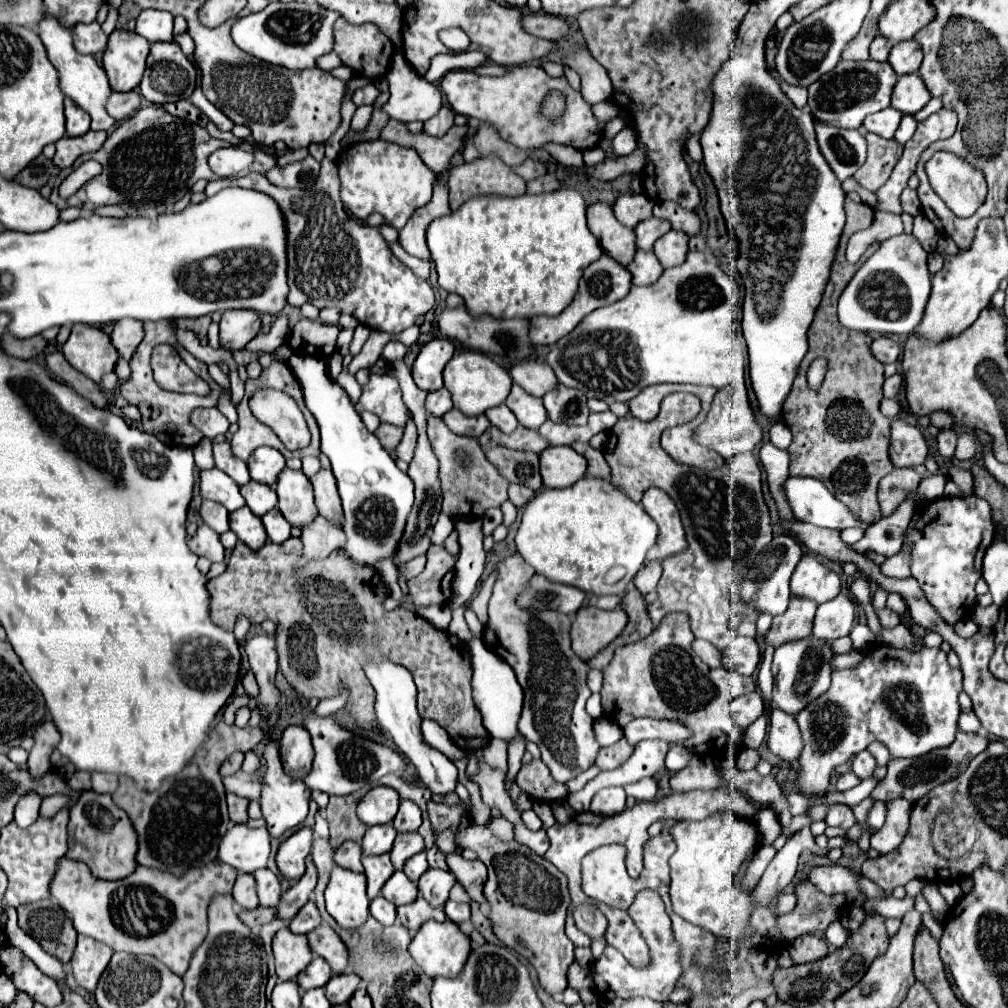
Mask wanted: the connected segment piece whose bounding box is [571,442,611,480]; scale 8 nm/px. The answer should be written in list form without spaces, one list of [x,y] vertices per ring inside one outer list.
[[[575,442],[571,448],[587,458],[587,464],[589,464],[587,466],[587,474],[589,476],[593,476],[593,478],[605,478],[605,480],[611,478],[611,468],[609,468],[607,460],[603,458],[601,450],[595,450],[589,444],[581,444],[581,442]]]

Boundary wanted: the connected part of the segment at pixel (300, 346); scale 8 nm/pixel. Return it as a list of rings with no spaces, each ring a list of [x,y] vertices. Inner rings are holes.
[[[301,318],[293,326],[287,344],[297,354],[309,354],[315,358],[329,358],[335,352],[337,336],[339,336],[337,326],[329,326],[319,320]]]

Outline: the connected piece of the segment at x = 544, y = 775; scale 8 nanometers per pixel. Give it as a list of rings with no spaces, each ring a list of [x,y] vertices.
[[[533,760],[529,766],[523,766],[517,774],[517,784],[523,792],[527,792],[535,800],[563,800],[567,798],[565,784],[555,780],[549,774],[549,768],[541,760]]]

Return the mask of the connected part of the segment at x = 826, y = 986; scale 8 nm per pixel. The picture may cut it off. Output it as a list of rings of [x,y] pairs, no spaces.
[[[881,914],[867,916],[861,928],[855,930],[841,948],[837,948],[835,952],[827,954],[817,962],[793,964],[791,968],[777,968],[773,972],[771,984],[775,986],[777,998],[785,1004],[805,1006],[805,1004],[815,1004],[815,1002],[823,1004],[827,1000],[835,1000],[865,976],[871,962],[887,950],[887,944],[889,944],[889,936],[885,930],[885,916]]]

